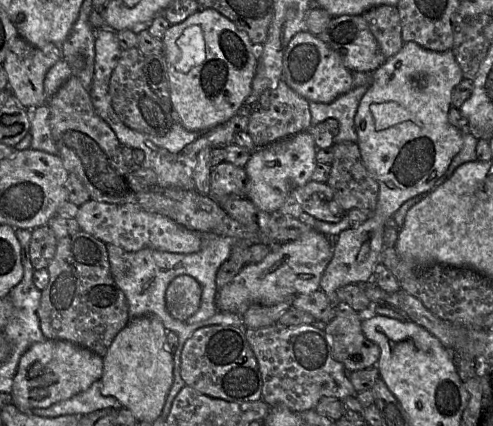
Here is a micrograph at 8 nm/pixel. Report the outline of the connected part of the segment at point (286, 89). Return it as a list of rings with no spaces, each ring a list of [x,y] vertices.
[[[282,79],[275,89],[264,91],[260,97],[258,108],[250,114],[246,132],[253,139],[256,148],[263,148],[308,131],[311,126],[309,101],[292,90]]]

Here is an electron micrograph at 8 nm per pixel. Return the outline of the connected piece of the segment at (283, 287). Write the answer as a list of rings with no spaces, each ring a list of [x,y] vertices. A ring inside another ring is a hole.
[[[312,229],[296,240],[271,248],[262,261],[246,264],[230,283],[218,290],[218,311],[243,315],[252,305],[271,306],[320,289],[321,277],[333,257],[333,241],[328,236]]]

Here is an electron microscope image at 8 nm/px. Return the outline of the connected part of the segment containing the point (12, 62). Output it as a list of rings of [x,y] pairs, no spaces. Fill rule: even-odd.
[[[20,36],[16,37],[7,52],[3,61],[3,68],[7,74],[8,89],[14,96],[16,103],[23,108],[38,107],[47,104],[47,98],[44,91],[44,79],[48,70],[62,58],[61,45],[47,45],[38,48],[31,45]]]

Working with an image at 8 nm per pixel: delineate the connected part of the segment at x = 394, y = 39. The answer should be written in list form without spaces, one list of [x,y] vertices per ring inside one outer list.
[[[381,5],[365,12],[363,18],[385,59],[391,58],[401,50],[404,41],[401,19],[396,7]]]

